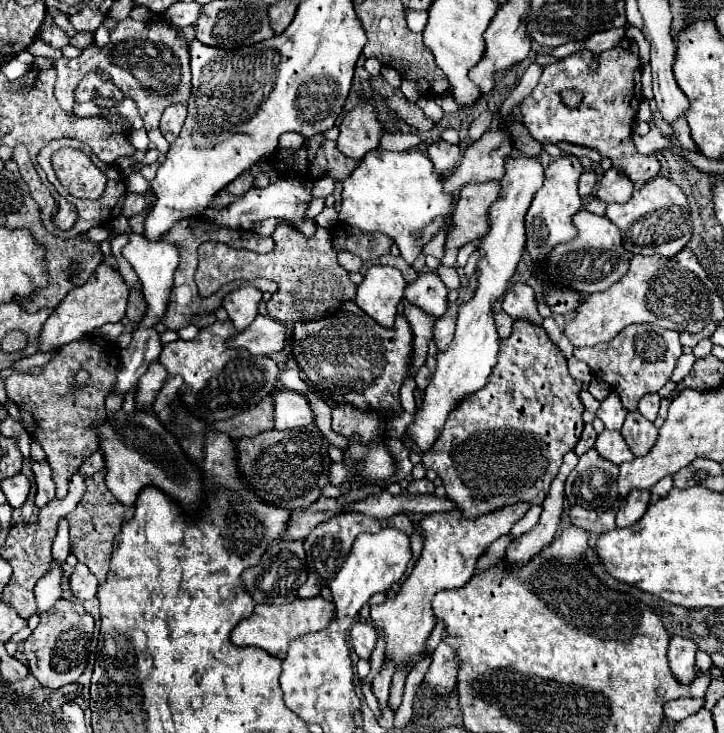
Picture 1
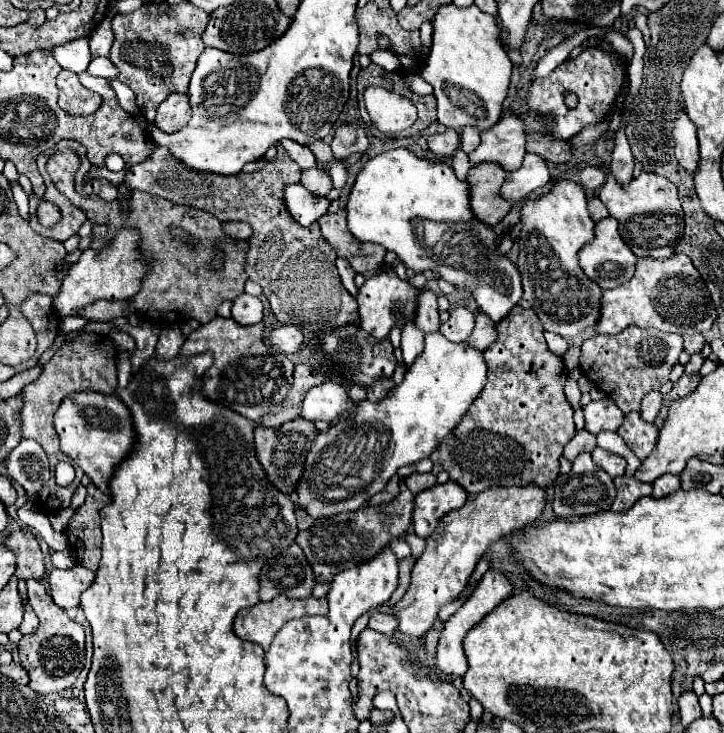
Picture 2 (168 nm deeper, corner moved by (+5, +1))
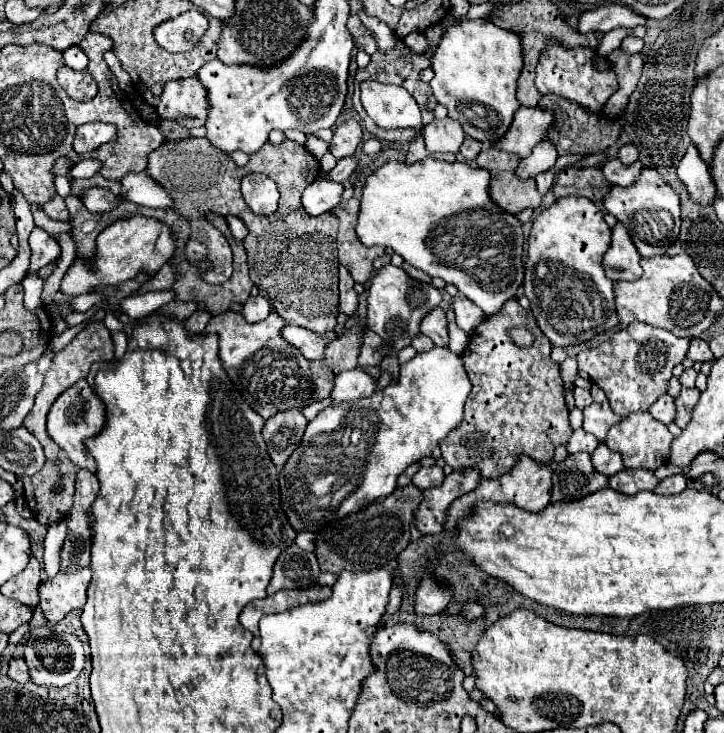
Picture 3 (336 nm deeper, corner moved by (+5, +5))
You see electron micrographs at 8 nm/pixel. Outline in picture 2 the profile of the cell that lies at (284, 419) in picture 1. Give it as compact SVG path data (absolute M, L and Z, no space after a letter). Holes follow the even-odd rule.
M324 382L308 390L300 404L300 418L310 422L332 422L338 414L350 408L348 390L340 382Z

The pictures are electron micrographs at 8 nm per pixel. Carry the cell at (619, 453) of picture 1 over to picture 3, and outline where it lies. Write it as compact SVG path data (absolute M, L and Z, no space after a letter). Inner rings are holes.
M600 444L594 452L592 452L592 464L594 464L594 470L604 474L604 476L614 476L618 474L620 470L624 470L624 464L622 464L622 458L620 454L612 452L606 444Z

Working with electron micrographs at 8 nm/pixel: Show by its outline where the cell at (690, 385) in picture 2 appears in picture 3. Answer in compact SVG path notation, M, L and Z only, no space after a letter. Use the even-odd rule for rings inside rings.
M682 388L680 396L676 398L676 424L680 428L688 426L688 422L692 418L692 410L698 402L698 396L700 396L700 392L696 388Z

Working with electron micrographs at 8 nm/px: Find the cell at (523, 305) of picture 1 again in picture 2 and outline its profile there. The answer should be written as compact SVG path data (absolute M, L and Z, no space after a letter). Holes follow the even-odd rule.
M394 148L370 158L350 190L346 220L350 232L360 242L376 242L396 252L414 272L436 270L440 278L470 290L480 310L494 322L506 318L522 298L516 266L506 256L496 254L494 230L472 216L468 208L468 184L458 180L454 170L444 162L418 158L408 148ZM424 220L434 222L432 244L428 234L422 234ZM452 222L460 222L460 226Z

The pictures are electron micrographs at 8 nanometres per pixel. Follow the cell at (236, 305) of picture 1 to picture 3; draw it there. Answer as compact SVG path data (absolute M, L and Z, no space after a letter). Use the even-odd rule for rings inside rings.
M256 296L256 298L248 298L248 302L242 308L242 314L248 322L260 322L264 318L268 318L268 314L272 312L272 304L268 298L264 296Z

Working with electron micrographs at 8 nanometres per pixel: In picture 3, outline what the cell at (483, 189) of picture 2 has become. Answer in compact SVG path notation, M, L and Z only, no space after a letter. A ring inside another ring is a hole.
M486 148L474 162L480 168L488 168L492 176L490 194L500 208L510 214L518 214L524 208L540 208L542 194L538 192L536 182L532 178L522 180L516 176L516 166L520 164L516 154L508 154L498 148Z

